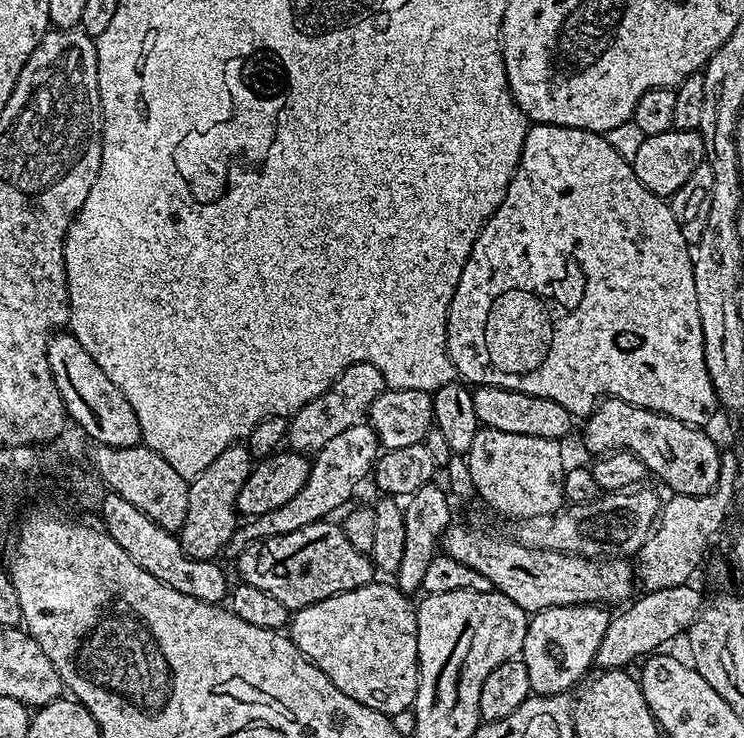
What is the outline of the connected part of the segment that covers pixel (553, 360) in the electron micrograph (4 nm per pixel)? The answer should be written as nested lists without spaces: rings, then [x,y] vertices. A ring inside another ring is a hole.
[[[532,124],[529,127],[520,161],[510,178],[506,194],[478,234],[462,270],[462,278],[458,278],[448,311],[448,353],[457,373],[465,376],[463,379],[469,385],[493,384],[531,396],[550,398],[576,418],[585,417],[594,401],[609,394],[683,424],[707,425],[707,420],[716,410],[718,412],[718,403],[704,357],[702,318],[694,290],[693,253],[689,241],[682,238],[682,230],[678,230],[678,222],[674,222],[671,207],[638,182],[626,156],[608,140],[611,139],[587,128],[563,128],[557,124]]]

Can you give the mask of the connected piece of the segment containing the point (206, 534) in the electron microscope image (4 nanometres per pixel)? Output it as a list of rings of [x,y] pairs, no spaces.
[[[243,443],[231,444],[202,474],[191,477],[188,493],[190,506],[186,509],[186,522],[182,522],[178,533],[180,546],[189,560],[211,560],[223,553],[238,527],[236,499],[252,472],[254,458]]]

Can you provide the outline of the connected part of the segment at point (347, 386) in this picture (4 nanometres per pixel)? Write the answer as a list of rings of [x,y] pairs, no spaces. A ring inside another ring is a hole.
[[[352,364],[318,398],[306,402],[288,420],[286,440],[295,451],[315,454],[326,442],[331,442],[342,430],[361,423],[368,415],[368,407],[386,391],[386,385],[378,366],[373,364]]]

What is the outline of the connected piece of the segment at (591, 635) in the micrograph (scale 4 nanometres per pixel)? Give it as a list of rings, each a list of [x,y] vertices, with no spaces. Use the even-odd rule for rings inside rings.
[[[594,604],[548,607],[533,613],[529,617],[520,655],[527,668],[532,692],[535,695],[561,693],[564,685],[576,683],[588,668],[591,669],[609,619],[609,611]]]

